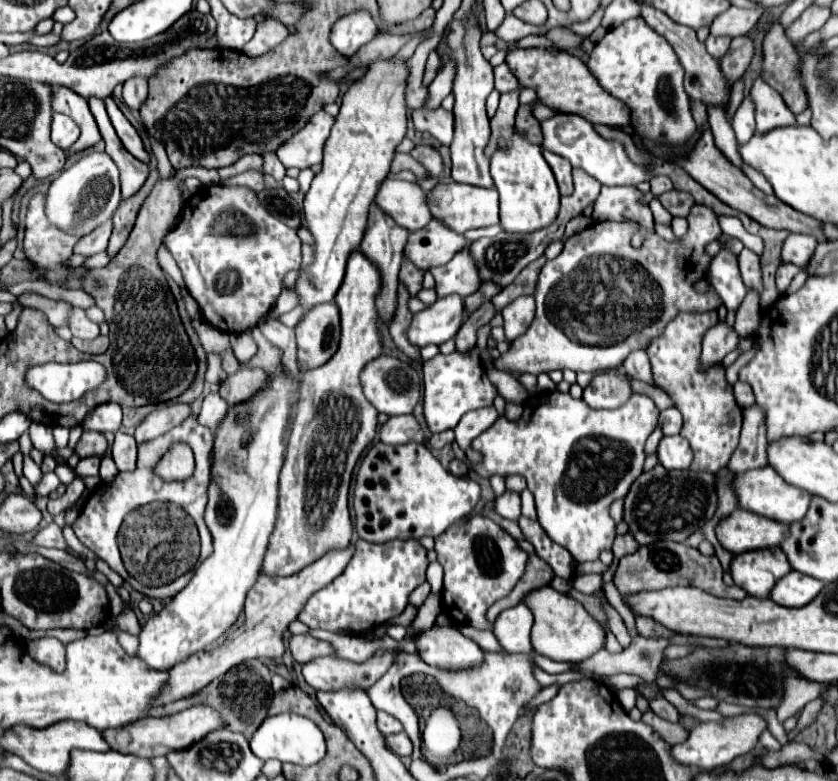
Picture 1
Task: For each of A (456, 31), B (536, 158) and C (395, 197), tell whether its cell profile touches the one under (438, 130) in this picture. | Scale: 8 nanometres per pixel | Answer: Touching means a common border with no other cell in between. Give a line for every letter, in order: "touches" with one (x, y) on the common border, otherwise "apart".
A: touches (454, 128)
B: apart
C: apart

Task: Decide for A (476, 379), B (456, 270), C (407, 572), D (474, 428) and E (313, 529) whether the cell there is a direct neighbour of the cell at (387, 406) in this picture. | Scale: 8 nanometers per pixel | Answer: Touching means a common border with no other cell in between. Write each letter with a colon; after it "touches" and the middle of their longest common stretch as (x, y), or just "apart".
A: touches (421, 383)
B: apart
C: apart
D: apart
E: touches (362, 385)

